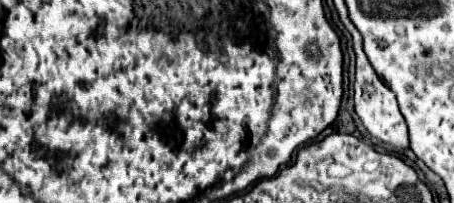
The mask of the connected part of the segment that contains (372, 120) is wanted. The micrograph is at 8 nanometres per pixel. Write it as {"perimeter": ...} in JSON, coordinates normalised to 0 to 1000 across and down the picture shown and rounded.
{"perimeter":[[[764,108],[760,138],[773,158],[778,177],[778,236],[782,236],[782,266],[786,266],[786,365],[782,365],[782,552],[786,571],[795,581],[804,640],[835,680],[839,700],[852,700],[852,709],[866,709],[874,729],[896,729],[901,719],[901,670],[896,670],[896,611],[892,611],[892,581],[883,571],[879,552],[879,522],[874,522],[874,493],[870,493],[870,463],[844,414],[844,394],[826,365],[822,325],[813,315],[804,256],[800,256],[800,187],[791,167],[791,148],[778,128],[778,108]]]}

